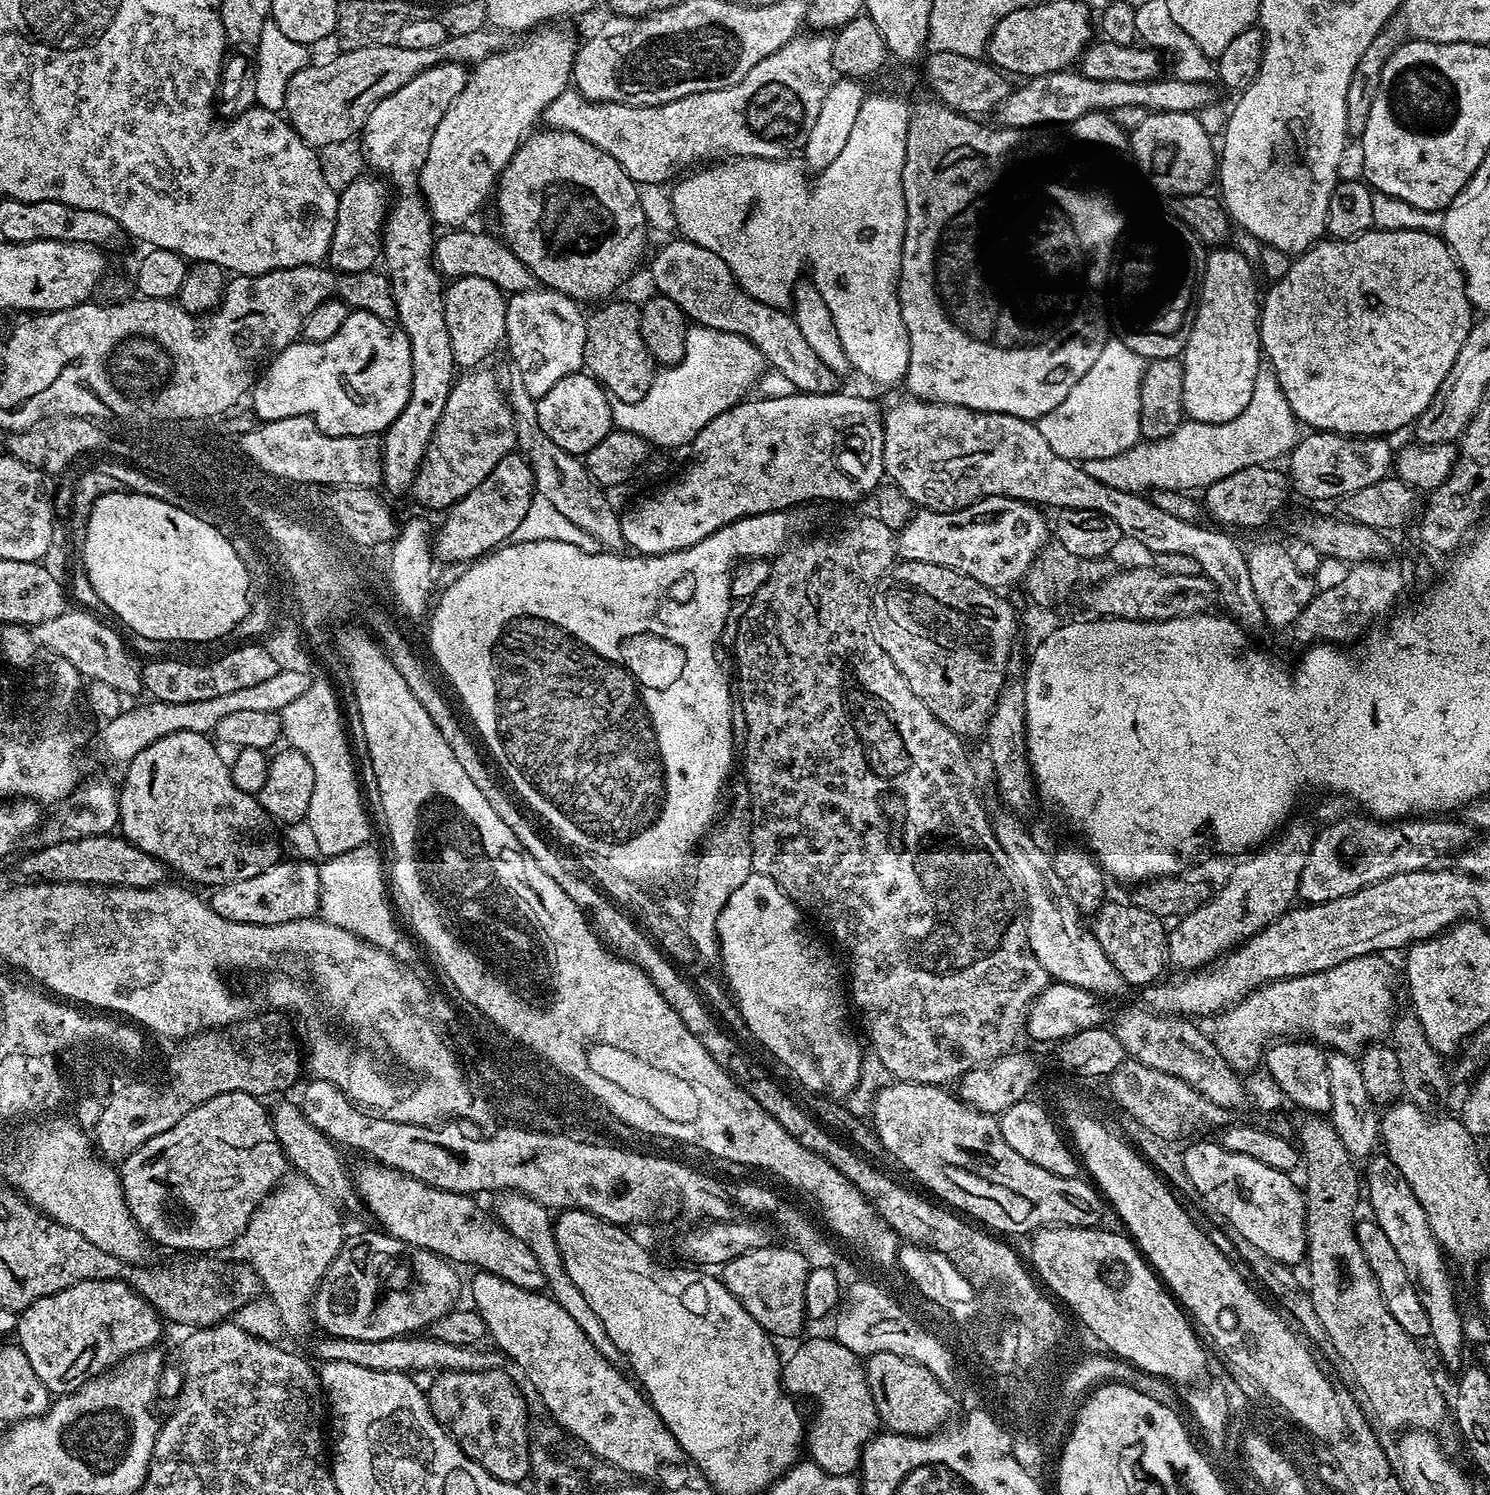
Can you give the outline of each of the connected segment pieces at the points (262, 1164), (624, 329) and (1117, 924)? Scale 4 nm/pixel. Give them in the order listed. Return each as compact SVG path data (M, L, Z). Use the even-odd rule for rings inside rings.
M223 1092L206 1102L193 1106L184 1115L182 1122L177 1122L175 1126L170 1126L170 1130L162 1130L162 1134L150 1138L142 1146L133 1148L131 1152L123 1157L124 1165L119 1165L118 1175L120 1178L120 1189L124 1192L124 1202L136 1225L144 1231L145 1236L148 1237L153 1245L159 1246L161 1244L164 1248L173 1248L176 1254L220 1254L216 1252L230 1247L239 1236L241 1239L247 1233L250 1218L254 1214L256 1207L260 1205L260 1201L269 1195L272 1189L281 1183L290 1172L288 1156L276 1140L269 1113L266 1111L266 1108L264 1112L264 1108L260 1104L263 1103L248 1092ZM168 1204L177 1204L184 1213L181 1216L175 1216L168 1209Z
M616 299L601 303L601 308L593 316L587 317L584 368L589 376L604 385L604 391L612 400L633 404L642 402L650 390L654 361L640 333L639 307L628 300Z
M1106 902L1096 911L1093 920L1096 921L1090 928L1091 935L1096 937L1098 946L1102 946L1106 958L1110 958L1114 970L1118 970L1125 985L1151 986L1161 979L1160 971L1166 968L1168 955L1168 932L1163 919L1131 902Z

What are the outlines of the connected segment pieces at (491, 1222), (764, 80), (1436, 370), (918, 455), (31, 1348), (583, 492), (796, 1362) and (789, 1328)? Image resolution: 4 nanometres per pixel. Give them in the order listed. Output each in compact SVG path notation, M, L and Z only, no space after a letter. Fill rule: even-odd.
M375 1162L365 1165L357 1176L355 1174L354 1186L387 1235L398 1238L409 1247L433 1252L450 1262L478 1264L476 1266L481 1271L494 1273L518 1288L541 1291L547 1285L529 1246L506 1231L499 1221L492 1218L487 1221L485 1212L471 1195L430 1187L412 1176L404 1176Z
M797 34L793 36L786 46L779 48L774 54L770 54L766 58L762 58L762 62L758 62L758 66L754 66L754 70L750 70L750 74L746 74L746 78L742 78L742 82L738 82L729 88L722 90L710 90L709 92L699 92L698 94L690 94L686 98L678 98L674 102L666 102L665 104L641 104L633 106L631 104L599 104L597 100L588 100L582 93L575 90L566 90L562 94L558 94L558 98L554 98L554 102L550 102L550 106L546 106L542 120L547 127L557 128L558 130L566 130L578 134L582 138L586 138L588 142L606 150L608 154L616 162L618 166L622 166L622 170L626 170L626 174L637 186L645 186L644 184L660 184L664 180L664 176L660 172L668 172L671 168L680 168L683 164L692 164L695 160L704 160L707 156L716 156L719 152L729 152L732 158L755 158L757 160L784 160L791 152L799 153L804 147L807 135L813 129L814 122L817 121L818 112L822 107L822 100L826 98L827 91L830 90L834 73L832 70L832 36L828 34L808 34L812 36L803 36Z
M1373 230L1363 236L1355 236L1353 240L1321 239L1312 245L1307 252L1299 253L1293 259L1289 272L1279 282L1271 285L1268 293L1263 293L1260 308L1260 347L1263 355L1268 356L1271 367L1280 382L1280 389L1292 407L1301 425L1309 424L1309 429L1318 432L1336 432L1340 436L1374 436L1383 437L1384 432L1396 432L1419 420L1430 406L1434 394L1438 394L1438 386L1450 374L1450 366L1454 366L1454 358L1458 358L1458 350L1466 342L1474 323L1474 309L1464 289L1464 273L1461 272L1456 257L1452 255L1443 235L1422 230L1394 230L1381 232Z
M907 398L908 400L900 402L890 411L885 411L884 417L884 438L883 438L883 454L880 457L883 471L889 478L891 483L896 484L906 494L909 501L920 508L932 509L935 512L951 512L961 507L962 502L974 502L978 499L983 499L985 496L1008 496L1014 500L1023 500L1025 503L1033 503L1037 506L1047 508L1046 506L1052 506L1054 510L1063 509L1082 509L1084 512L1098 512L1102 516L1110 518L1111 521L1119 527L1121 535L1138 541L1143 542L1144 545L1148 546L1153 553L1164 552L1164 553L1182 553L1187 556L1192 556L1195 561L1200 564L1201 573L1207 577L1208 580L1212 581L1216 586L1217 590L1217 601L1220 606L1224 606L1225 611L1228 611L1233 617L1236 617L1237 623L1243 628L1244 631L1254 634L1256 630L1263 629L1265 627L1265 616L1264 611L1261 608L1261 604L1257 600L1257 595L1254 594L1254 586L1251 585L1250 570L1247 555L1240 548L1239 544L1231 537L1231 533L1227 531L1213 528L1204 528L1205 526L1179 520L1160 510L1156 507L1151 499L1148 499L1141 493L1134 493L1128 491L1118 490L1116 487L1106 486L1105 483L1098 482L1096 478L1090 477L1087 469L1078 465L1075 461L1062 458L1060 455L1055 454L1054 450L1051 450L1050 444L1046 442L1046 438L1042 437L1041 431L1038 430L1033 421L1028 421L1018 418L1016 415L1002 414L1001 412L984 412L974 411L972 408L966 407L955 407L953 404L931 404L928 401L920 401L915 398Z
M87 1280L86 1282L78 1282L58 1294L50 1294L46 1298L38 1298L35 1300L29 1308L25 1308L23 1312L19 1313L14 1336L18 1341L18 1347L24 1351L26 1358L30 1358L30 1366L34 1366L34 1374L38 1374L40 1381L48 1387L49 1393L67 1394L76 1391L76 1389L85 1384L90 1377L100 1376L103 1372L107 1372L109 1368L119 1364L121 1360L129 1356L134 1356L138 1352L151 1349L153 1345L155 1345L152 1343L160 1336L160 1324L162 1325L160 1313L150 1307L149 1304L145 1304L144 1299L132 1291L127 1283L121 1280Z
M509 370L502 376L502 387L512 411L516 448L526 458L534 474L535 491L566 518L570 518L574 526L593 536L601 549L620 552L625 547L622 526L617 509L612 509L612 504L608 501L609 493L589 474L581 457L573 456L572 453L562 450L562 446L558 446L551 438L546 438L546 430L542 430L542 425L538 423L537 397L526 394L526 386L522 386L519 372Z
M829 1338L829 1340L808 1340L792 1357L787 1357L786 1363L782 1368L782 1383L789 1393L793 1397L801 1398L800 1396L813 1396L814 1399L820 1403L820 1425L816 1429L809 1431L806 1436L806 1452L810 1455L811 1463L817 1464L823 1472L826 1474L834 1474L835 1476L850 1476L853 1475L859 1469L860 1460L864 1457L864 1448L872 1440L872 1437L877 1435L878 1429L881 1427L882 1421L879 1414L879 1410L876 1408L875 1398L871 1394L871 1388L868 1385L867 1374L865 1372L865 1365L862 1363L861 1357L857 1356L855 1352L852 1352L846 1346L842 1346L839 1340L835 1338Z
M773 1246L755 1248L723 1265L720 1278L727 1289L740 1300L740 1304L750 1314L750 1318L754 1318L754 1322L761 1324L773 1337L779 1338L779 1336L796 1336L803 1330L804 1324L806 1325L806 1284L809 1271L810 1263L808 1264L807 1258L802 1253L795 1252L792 1248Z

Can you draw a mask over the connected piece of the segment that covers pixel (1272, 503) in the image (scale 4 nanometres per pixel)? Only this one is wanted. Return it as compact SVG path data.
M1272 466L1243 468L1214 482L1209 488L1203 489L1203 511L1209 517L1212 515L1217 520L1217 525L1228 530L1256 528L1259 524L1266 523L1283 506L1284 499L1290 493L1289 477L1283 471L1275 472L1274 469Z

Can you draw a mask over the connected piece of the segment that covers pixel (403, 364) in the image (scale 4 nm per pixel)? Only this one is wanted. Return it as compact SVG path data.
M352 310L329 340L321 344L293 342L271 357L250 393L250 401L261 421L310 416L318 431L328 436L371 436L383 433L396 421L411 393L412 355L404 331L374 314Z

